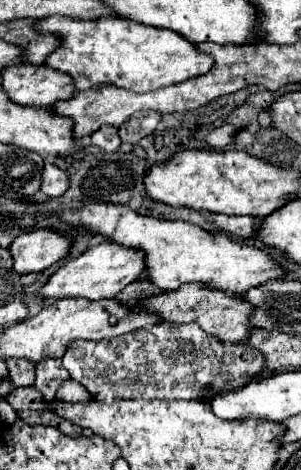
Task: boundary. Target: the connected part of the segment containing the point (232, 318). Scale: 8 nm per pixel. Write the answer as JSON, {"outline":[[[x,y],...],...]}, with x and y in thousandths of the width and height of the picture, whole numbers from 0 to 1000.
{"outline":[[[605,604],[591,617],[558,617],[525,630],[485,634],[465,643],[472,655],[492,664],[518,664],[545,677],[545,685],[578,685],[578,689],[625,689],[625,685],[658,685],[698,715],[724,715],[738,728],[804,728],[817,723],[817,711],[844,694],[831,694],[831,643],[804,643],[797,630],[757,626],[744,617],[718,617],[698,609],[671,604]]]}

